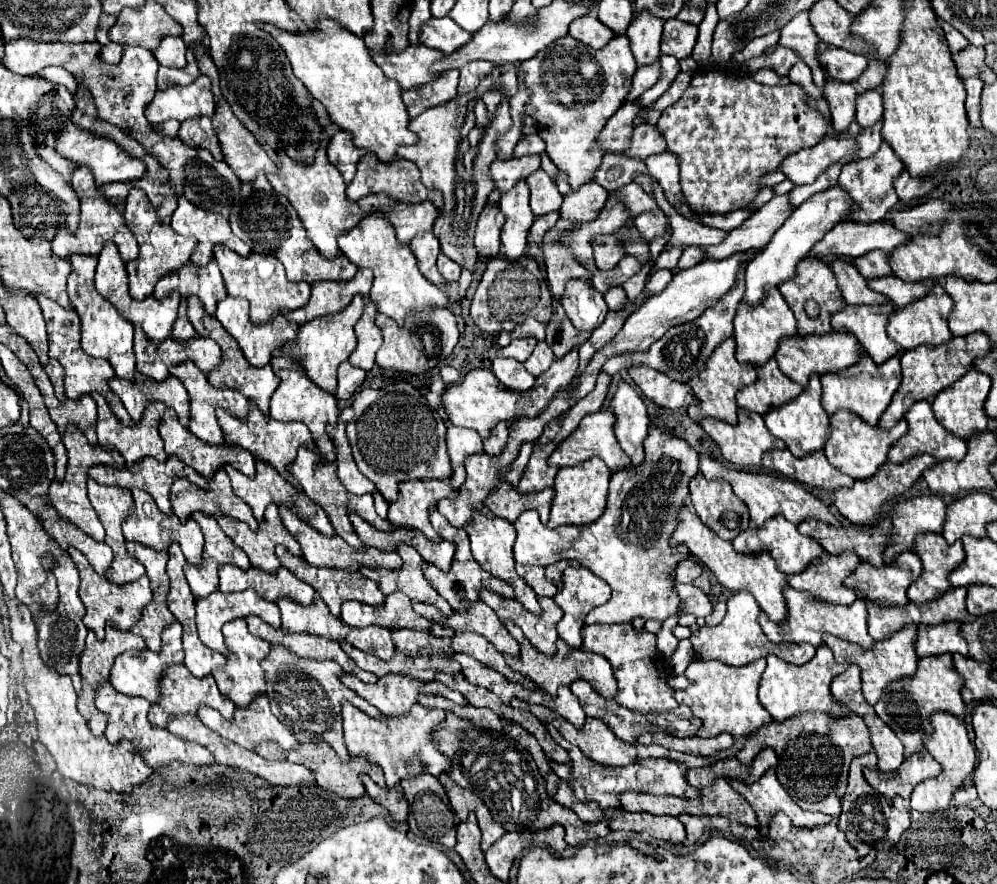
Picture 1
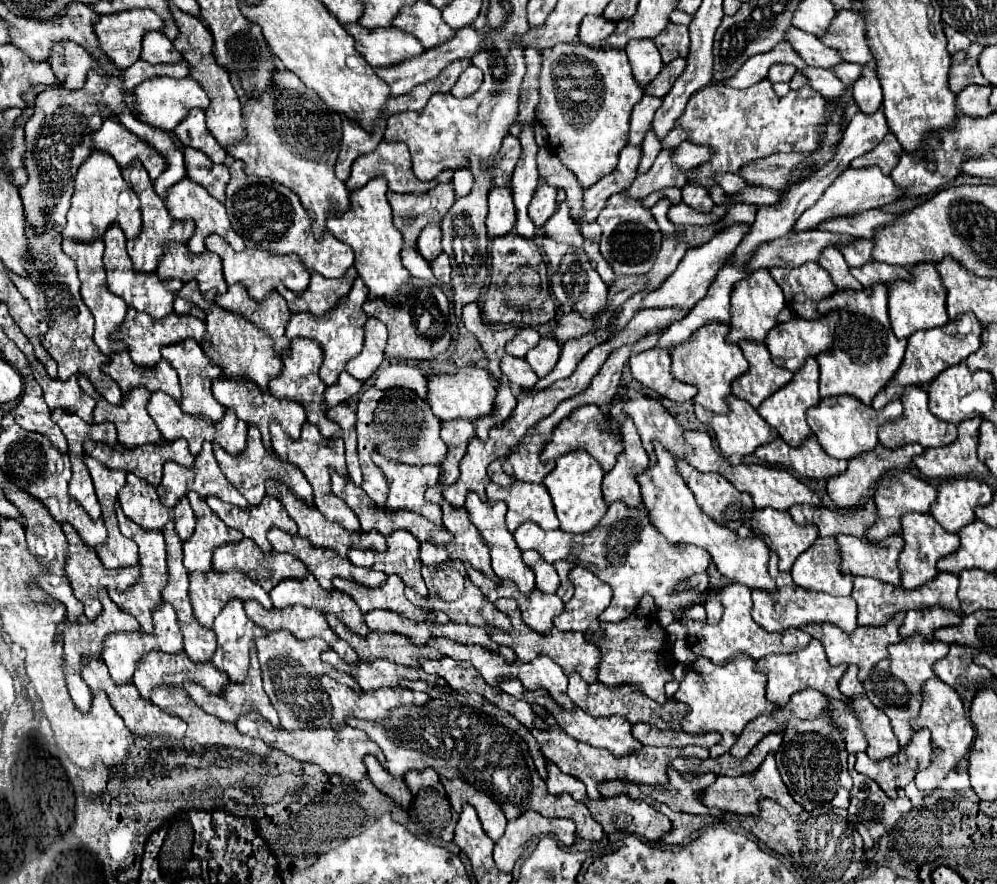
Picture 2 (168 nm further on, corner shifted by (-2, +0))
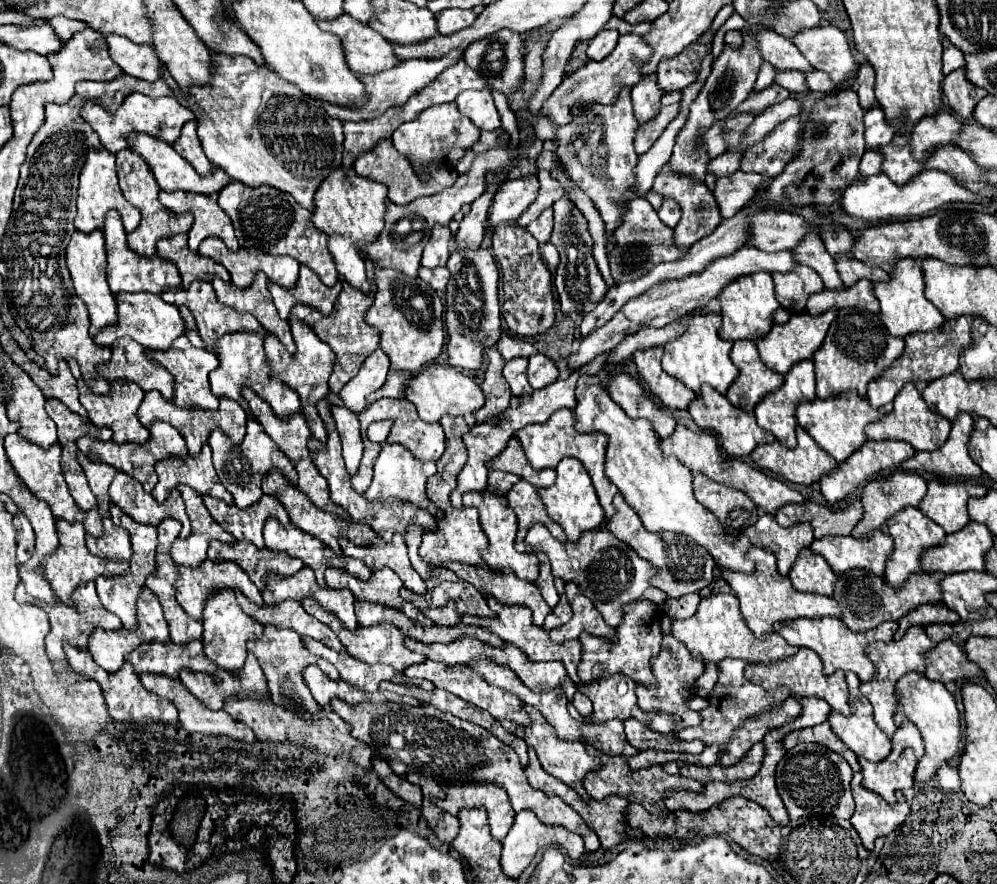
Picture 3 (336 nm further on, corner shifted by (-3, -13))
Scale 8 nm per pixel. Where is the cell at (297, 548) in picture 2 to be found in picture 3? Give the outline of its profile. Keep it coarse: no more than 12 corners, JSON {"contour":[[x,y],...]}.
{"contour":[[269,519],[265,547],[299,557],[325,585],[327,567],[369,579],[363,561]]}

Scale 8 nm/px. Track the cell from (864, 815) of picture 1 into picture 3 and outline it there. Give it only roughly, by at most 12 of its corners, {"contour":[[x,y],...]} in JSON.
{"contour":[[853,775],[851,817],[863,847],[895,831],[911,813],[889,805]]}

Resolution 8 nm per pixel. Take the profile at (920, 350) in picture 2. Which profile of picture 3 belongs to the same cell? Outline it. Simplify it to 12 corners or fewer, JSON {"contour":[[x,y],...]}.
{"contour":[[967,317],[907,335],[905,351],[867,387],[873,407],[905,383],[929,383],[959,369],[971,343]]}

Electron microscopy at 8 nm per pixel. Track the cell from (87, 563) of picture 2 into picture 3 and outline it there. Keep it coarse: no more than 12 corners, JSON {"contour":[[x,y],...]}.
{"contour":[[55,519],[59,547],[39,571],[63,603],[99,575],[125,575],[129,563],[99,559],[81,523]]}

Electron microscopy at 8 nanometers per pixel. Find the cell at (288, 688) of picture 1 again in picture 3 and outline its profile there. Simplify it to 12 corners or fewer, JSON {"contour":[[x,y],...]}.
{"contour":[[265,627],[247,647],[267,677],[273,703],[319,713],[301,677],[323,657],[311,655],[291,629]]}

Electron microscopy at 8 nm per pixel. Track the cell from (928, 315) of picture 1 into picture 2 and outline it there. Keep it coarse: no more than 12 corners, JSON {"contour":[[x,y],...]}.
{"contour":[[934,266],[888,288],[896,338],[948,324],[946,288]]}

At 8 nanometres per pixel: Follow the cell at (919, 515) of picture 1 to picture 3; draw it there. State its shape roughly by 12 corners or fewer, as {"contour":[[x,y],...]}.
{"contour":[[893,471],[861,491],[857,539],[883,529],[927,493],[921,475]]}

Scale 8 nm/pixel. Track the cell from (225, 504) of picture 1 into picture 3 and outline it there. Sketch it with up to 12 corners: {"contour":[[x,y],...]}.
{"contour":[[211,447],[197,457],[161,459],[151,495],[165,501],[169,491],[191,485],[233,505],[231,493],[217,481]]}

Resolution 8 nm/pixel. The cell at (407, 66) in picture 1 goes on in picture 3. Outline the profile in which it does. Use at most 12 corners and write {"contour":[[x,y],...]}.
{"contour":[[343,13],[323,31],[341,39],[353,73],[381,73],[399,63],[393,45]]}

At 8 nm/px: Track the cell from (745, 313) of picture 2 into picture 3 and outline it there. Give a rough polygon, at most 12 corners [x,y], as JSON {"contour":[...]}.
{"contour":[[771,273],[717,295],[727,341],[759,339],[779,307]]}

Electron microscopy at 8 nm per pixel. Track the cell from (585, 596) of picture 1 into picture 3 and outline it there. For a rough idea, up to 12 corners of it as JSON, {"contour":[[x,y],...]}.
{"contour":[[575,583],[565,585],[573,607],[569,623],[549,631],[555,643],[577,639],[583,631],[613,637],[591,601]]}

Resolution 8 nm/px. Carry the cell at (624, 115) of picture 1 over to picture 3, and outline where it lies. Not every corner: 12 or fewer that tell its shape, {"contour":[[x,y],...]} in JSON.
{"contour":[[677,105],[663,107],[653,121],[639,125],[637,155],[647,153],[667,123],[679,115]]}

